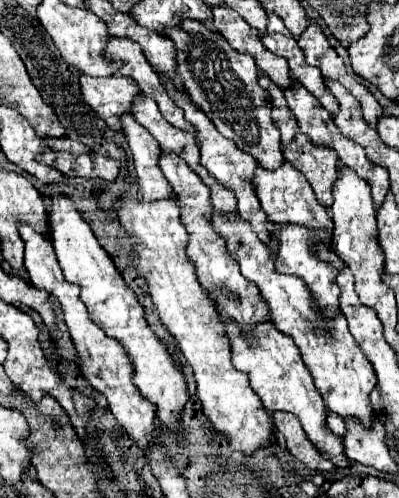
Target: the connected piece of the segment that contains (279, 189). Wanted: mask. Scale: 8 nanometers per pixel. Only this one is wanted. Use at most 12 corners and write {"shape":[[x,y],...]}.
{"shape":[[290,162],[258,168],[270,222],[332,232],[332,218]]}

